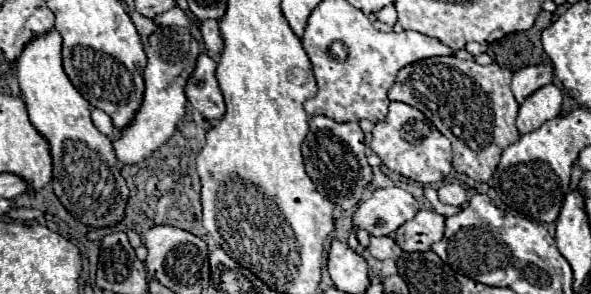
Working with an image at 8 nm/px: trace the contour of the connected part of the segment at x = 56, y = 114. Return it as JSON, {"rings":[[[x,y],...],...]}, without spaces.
{"rings":[[[52,28],[44,36],[34,36],[16,60],[16,78],[34,128],[48,138],[54,158],[54,194],[66,210],[88,226],[116,224],[126,208],[128,188],[116,166],[112,142],[98,132],[90,120],[90,104],[76,92],[62,68],[60,32]]]}

